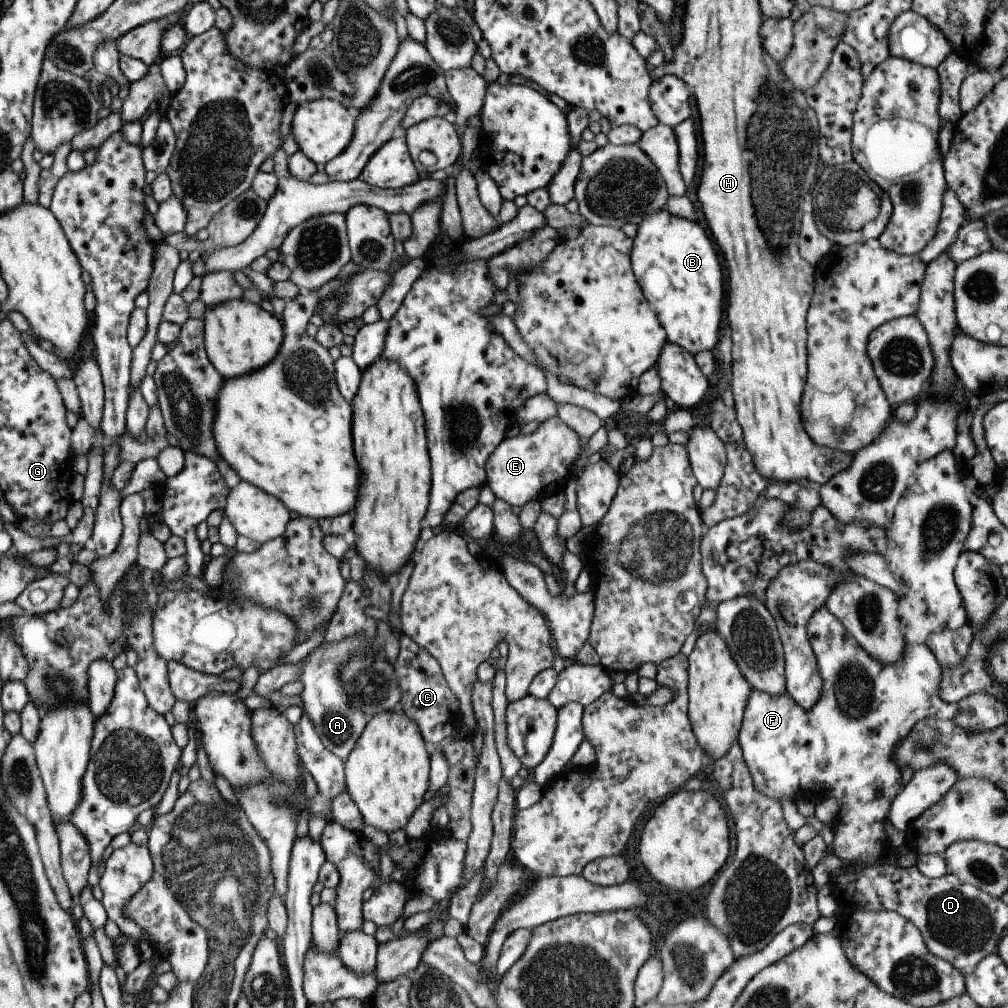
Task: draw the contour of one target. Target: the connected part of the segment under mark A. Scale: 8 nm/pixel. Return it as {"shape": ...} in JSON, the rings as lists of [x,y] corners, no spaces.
{"shape":[[[360,634],[357,637],[343,639],[331,645],[321,642],[303,659],[304,665],[299,678],[303,683],[303,689],[298,694],[302,702],[302,710],[311,719],[321,744],[343,762],[365,728],[367,720],[361,711],[352,709],[348,705],[346,694],[338,680],[338,668],[347,662],[348,652],[355,651],[359,654],[366,650],[366,645],[360,638]]]}

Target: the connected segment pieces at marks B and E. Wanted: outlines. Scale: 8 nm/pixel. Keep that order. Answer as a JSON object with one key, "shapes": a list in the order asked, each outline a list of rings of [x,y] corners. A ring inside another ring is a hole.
{"shapes":[[[[661,208],[638,223],[637,234],[632,240],[631,271],[649,308],[657,314],[666,341],[677,344],[693,356],[707,350],[715,351],[723,304],[726,304],[725,280],[715,248],[703,229],[695,221],[677,218]]],[[[551,416],[543,420],[531,434],[517,434],[501,440],[485,462],[484,484],[495,498],[509,506],[521,507],[529,500],[541,502],[549,495],[564,492],[580,451],[577,434],[557,416]]]]}

